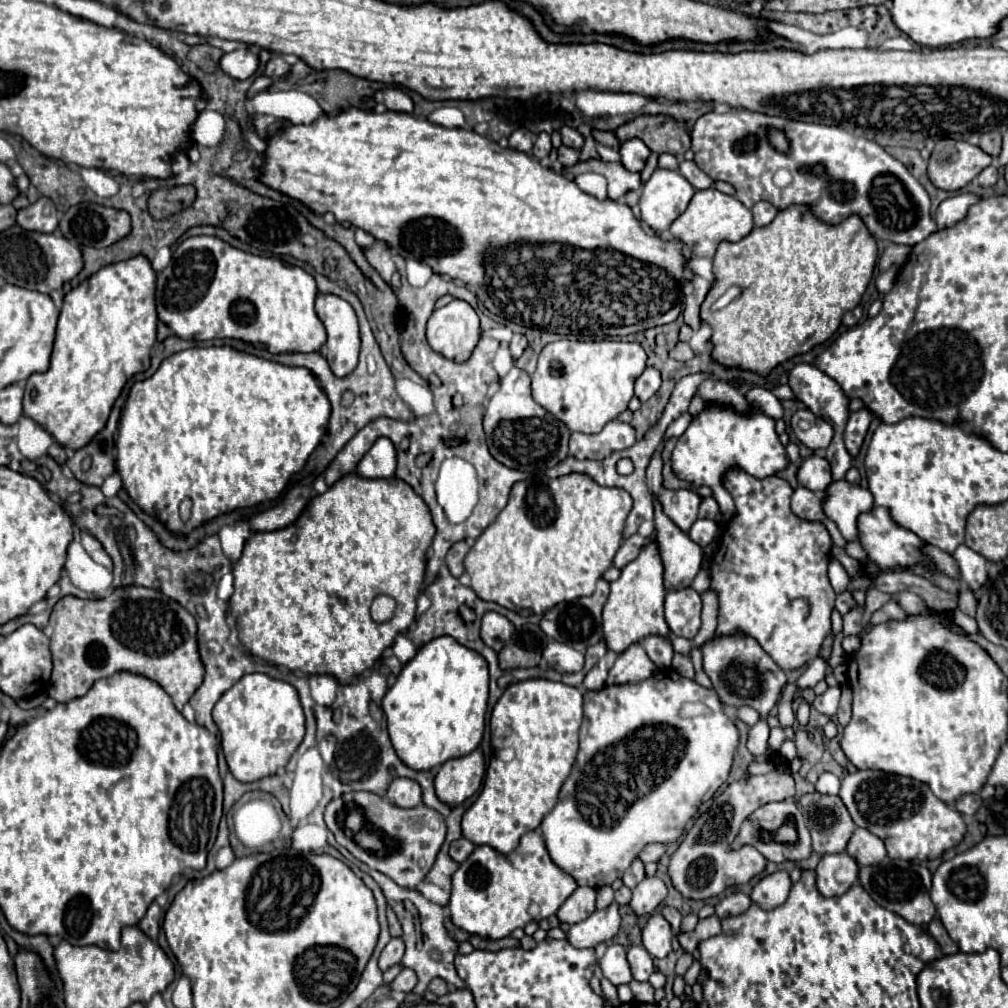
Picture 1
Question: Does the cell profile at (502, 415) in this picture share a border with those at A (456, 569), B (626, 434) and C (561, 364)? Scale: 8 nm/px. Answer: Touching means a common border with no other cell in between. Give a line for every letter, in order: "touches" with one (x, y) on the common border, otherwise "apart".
A: apart
B: touches (568, 444)
C: touches (545, 408)

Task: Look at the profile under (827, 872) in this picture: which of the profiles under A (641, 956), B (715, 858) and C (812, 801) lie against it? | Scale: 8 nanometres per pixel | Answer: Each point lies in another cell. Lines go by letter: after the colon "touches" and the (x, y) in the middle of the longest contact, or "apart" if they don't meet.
A: apart
B: apart
C: touches (832, 853)

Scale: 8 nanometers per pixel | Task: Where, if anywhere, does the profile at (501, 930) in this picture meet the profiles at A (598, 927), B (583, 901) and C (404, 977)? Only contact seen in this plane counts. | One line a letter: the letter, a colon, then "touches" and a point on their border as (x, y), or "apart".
A: apart
B: touches (566, 898)
C: apart

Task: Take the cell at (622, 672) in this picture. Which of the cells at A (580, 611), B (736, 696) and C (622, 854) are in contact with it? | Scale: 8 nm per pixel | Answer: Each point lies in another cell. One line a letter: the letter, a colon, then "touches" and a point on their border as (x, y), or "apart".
A: apart
B: apart
C: touches (634, 682)

